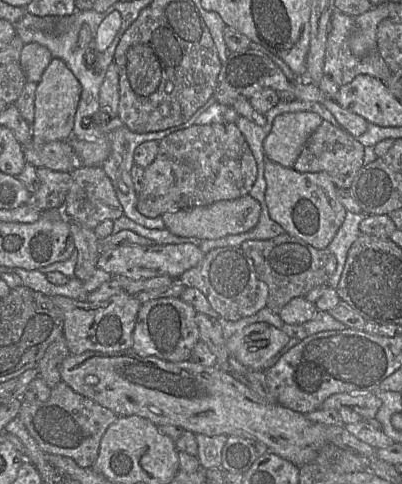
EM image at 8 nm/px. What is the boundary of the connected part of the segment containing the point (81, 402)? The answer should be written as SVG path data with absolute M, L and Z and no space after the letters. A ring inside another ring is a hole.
M61 381L51 389L47 401L22 400L19 418L44 453L69 457L80 467L90 468L99 455L105 431L118 415Z

